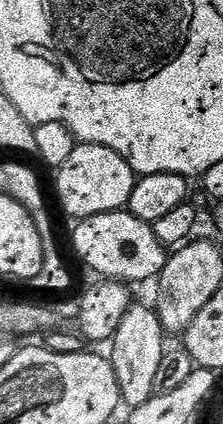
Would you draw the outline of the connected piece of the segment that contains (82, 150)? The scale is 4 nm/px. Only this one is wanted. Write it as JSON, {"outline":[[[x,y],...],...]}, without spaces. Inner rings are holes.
{"outline":[[[93,143],[77,145],[74,153],[70,153],[70,158],[66,160],[66,165],[59,167],[55,175],[56,195],[60,198],[60,207],[66,214],[73,215],[73,220],[76,221],[89,219],[102,213],[125,210],[130,201],[130,193],[134,193],[134,185],[138,178],[136,172],[130,169],[130,165],[126,165],[126,161],[118,157],[118,153],[114,153],[114,149],[106,149],[102,145]]]}

